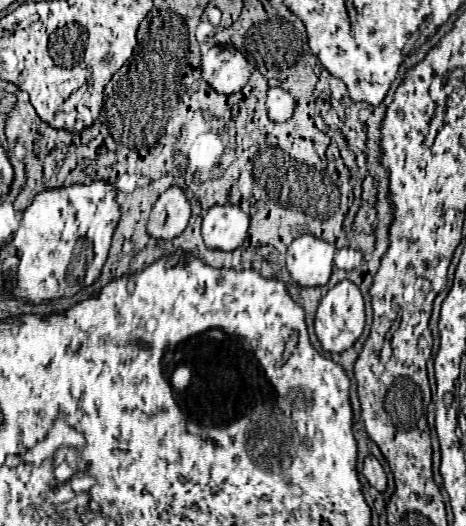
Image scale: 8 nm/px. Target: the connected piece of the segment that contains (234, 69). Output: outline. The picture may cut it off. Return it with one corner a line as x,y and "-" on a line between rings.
212,46
202,56
202,78
218,94
240,92
248,78
250,68
246,58
232,46

